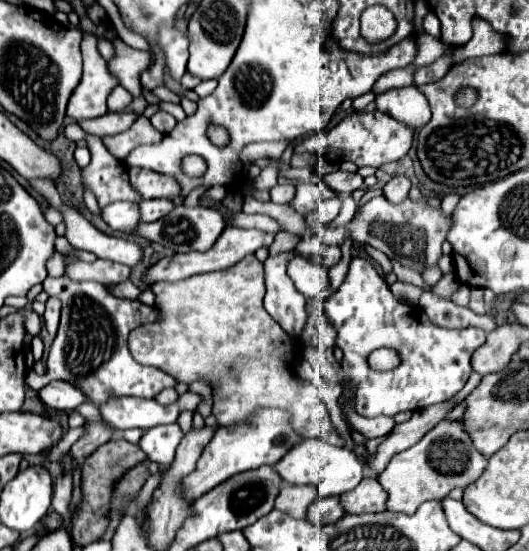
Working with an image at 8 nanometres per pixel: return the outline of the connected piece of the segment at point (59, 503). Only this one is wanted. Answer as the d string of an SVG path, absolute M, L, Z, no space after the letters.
M63 473L63 477L57 479L55 493L53 493L53 509L65 517L63 527L67 527L67 523L69 523L69 513L67 513L69 499L71 499L71 475Z

